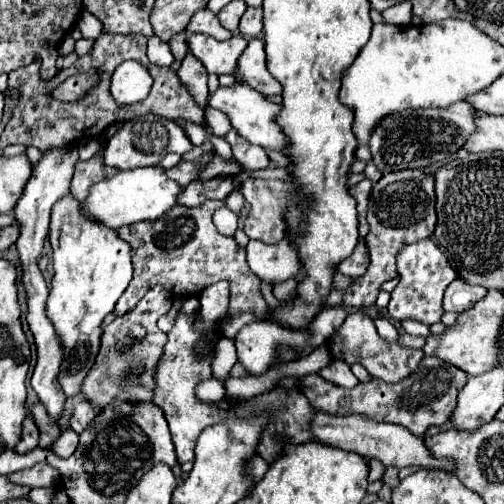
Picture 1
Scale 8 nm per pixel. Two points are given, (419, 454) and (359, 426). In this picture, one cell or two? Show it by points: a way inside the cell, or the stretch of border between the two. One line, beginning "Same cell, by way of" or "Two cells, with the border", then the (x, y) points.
Same cell, by way of (418, 451)

